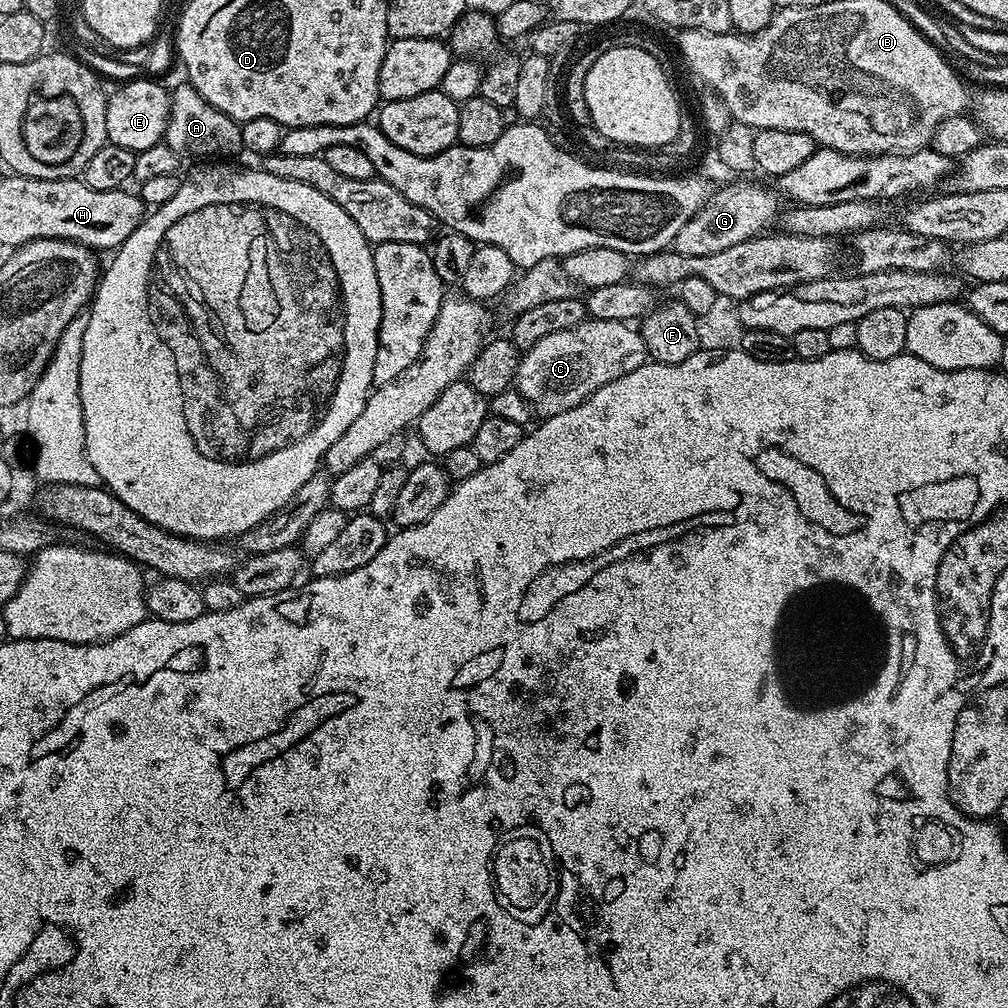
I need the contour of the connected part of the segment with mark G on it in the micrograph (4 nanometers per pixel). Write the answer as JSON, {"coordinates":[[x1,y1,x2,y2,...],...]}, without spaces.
{"coordinates":[[740,178,737,184,724,188,720,193,711,195,703,206,678,230,674,241,675,251,683,256,705,256,718,254,718,250,727,250,729,246,738,246,738,242,746,242,755,236,763,236,769,231,772,223,777,223,781,215,781,193,775,187,764,184,747,184,747,179]]}

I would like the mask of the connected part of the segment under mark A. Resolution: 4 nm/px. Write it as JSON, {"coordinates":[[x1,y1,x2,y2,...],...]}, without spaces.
{"coordinates":[[181,82,170,92,170,118,166,122,163,143,170,146,181,158,193,156,196,162,204,162,209,158,236,158,232,156,241,155,244,143,242,142,242,130,240,124,222,110,210,106,198,90,187,82]]}

